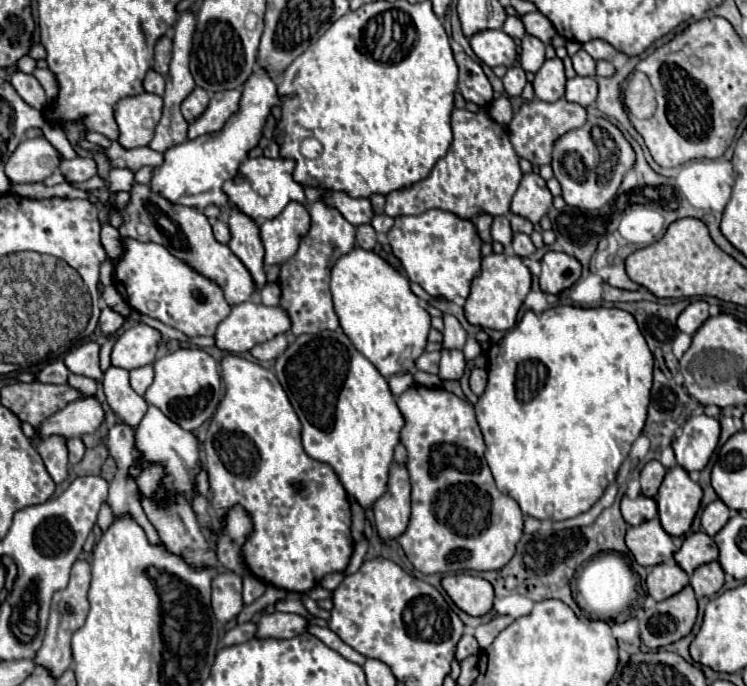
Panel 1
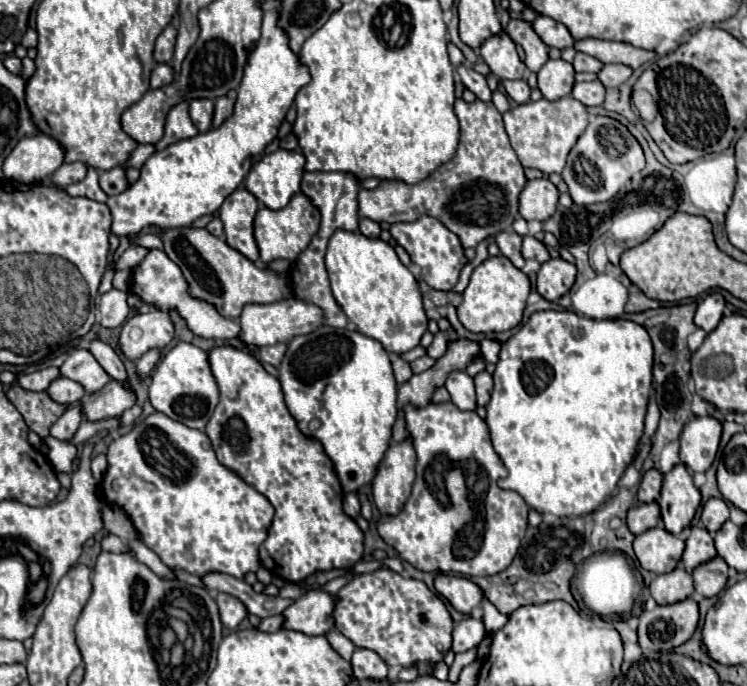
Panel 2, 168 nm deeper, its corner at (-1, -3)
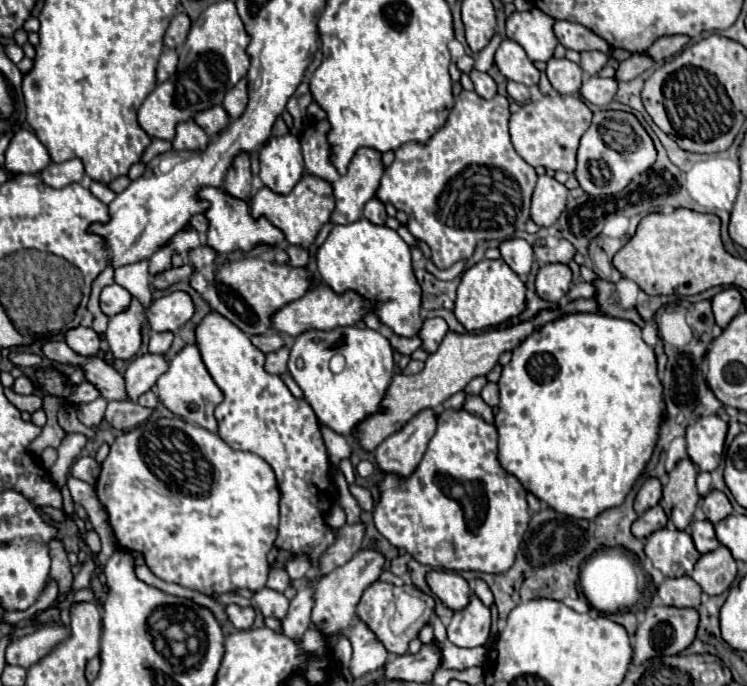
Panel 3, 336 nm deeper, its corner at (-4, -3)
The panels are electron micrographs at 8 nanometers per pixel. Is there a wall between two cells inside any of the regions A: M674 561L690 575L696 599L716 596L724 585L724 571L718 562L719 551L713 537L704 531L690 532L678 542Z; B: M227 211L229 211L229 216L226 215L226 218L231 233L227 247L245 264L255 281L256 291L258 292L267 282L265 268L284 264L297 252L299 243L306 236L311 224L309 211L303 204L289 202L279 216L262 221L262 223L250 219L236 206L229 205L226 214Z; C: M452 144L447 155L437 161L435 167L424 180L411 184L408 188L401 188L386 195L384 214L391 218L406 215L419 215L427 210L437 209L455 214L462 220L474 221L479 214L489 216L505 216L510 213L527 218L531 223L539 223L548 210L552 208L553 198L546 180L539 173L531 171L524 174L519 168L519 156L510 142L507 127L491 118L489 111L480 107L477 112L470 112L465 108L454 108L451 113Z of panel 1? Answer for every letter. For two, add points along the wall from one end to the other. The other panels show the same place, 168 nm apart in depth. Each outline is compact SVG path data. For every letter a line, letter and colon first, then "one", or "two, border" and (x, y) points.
A: two, border (717, 561), (713, 560), (703, 563), (689, 574)
B: two, border (260, 223), (259, 236), (263, 246), (263, 265), (265, 267)
C: two, border (523, 173), (512, 195), (509, 207), (510, 212)

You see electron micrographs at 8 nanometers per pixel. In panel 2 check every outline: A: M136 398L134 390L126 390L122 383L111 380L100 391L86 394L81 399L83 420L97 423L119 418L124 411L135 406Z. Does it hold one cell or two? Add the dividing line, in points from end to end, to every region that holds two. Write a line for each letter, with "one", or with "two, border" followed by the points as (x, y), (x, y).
A: one

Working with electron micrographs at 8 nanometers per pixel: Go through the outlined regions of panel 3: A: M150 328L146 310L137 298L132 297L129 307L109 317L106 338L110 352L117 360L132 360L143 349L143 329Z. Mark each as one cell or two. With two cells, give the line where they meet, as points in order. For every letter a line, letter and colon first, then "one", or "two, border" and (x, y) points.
A: one

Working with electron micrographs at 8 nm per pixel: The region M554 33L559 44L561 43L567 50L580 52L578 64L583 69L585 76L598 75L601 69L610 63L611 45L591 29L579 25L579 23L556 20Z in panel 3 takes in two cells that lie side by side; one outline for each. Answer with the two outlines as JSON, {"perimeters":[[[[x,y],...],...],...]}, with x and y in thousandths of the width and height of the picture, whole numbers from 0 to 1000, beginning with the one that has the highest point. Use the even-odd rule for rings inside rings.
{"perimeters":[[[[744,29],[742,34],[742,48],[748,58],[748,64],[759,73],[764,71],[772,76],[779,74],[805,74],[807,77],[818,77],[819,69],[807,54],[799,51],[775,34],[764,34],[764,31]]],[[[799,73],[776,76],[774,93],[780,101],[783,111],[801,109],[814,92],[817,92],[815,79]]]]}

